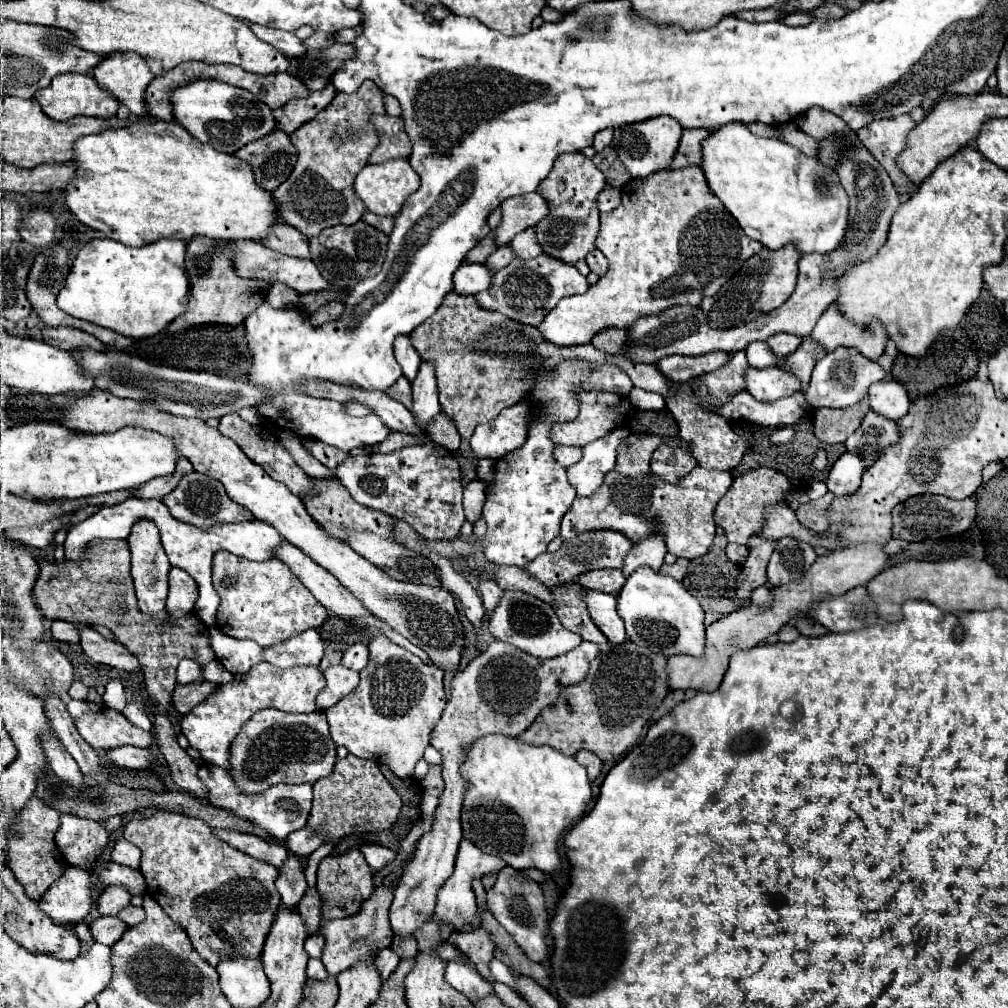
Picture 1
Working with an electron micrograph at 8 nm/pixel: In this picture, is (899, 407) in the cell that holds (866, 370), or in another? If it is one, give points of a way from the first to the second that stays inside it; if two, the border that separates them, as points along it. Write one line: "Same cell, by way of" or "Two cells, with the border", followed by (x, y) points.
Two cells, with the border (867, 399), (867, 397), (869, 396), (870, 386), (872, 384), (875, 384), (876, 382), (881, 382), (882, 380), (885, 380), (888, 376)

